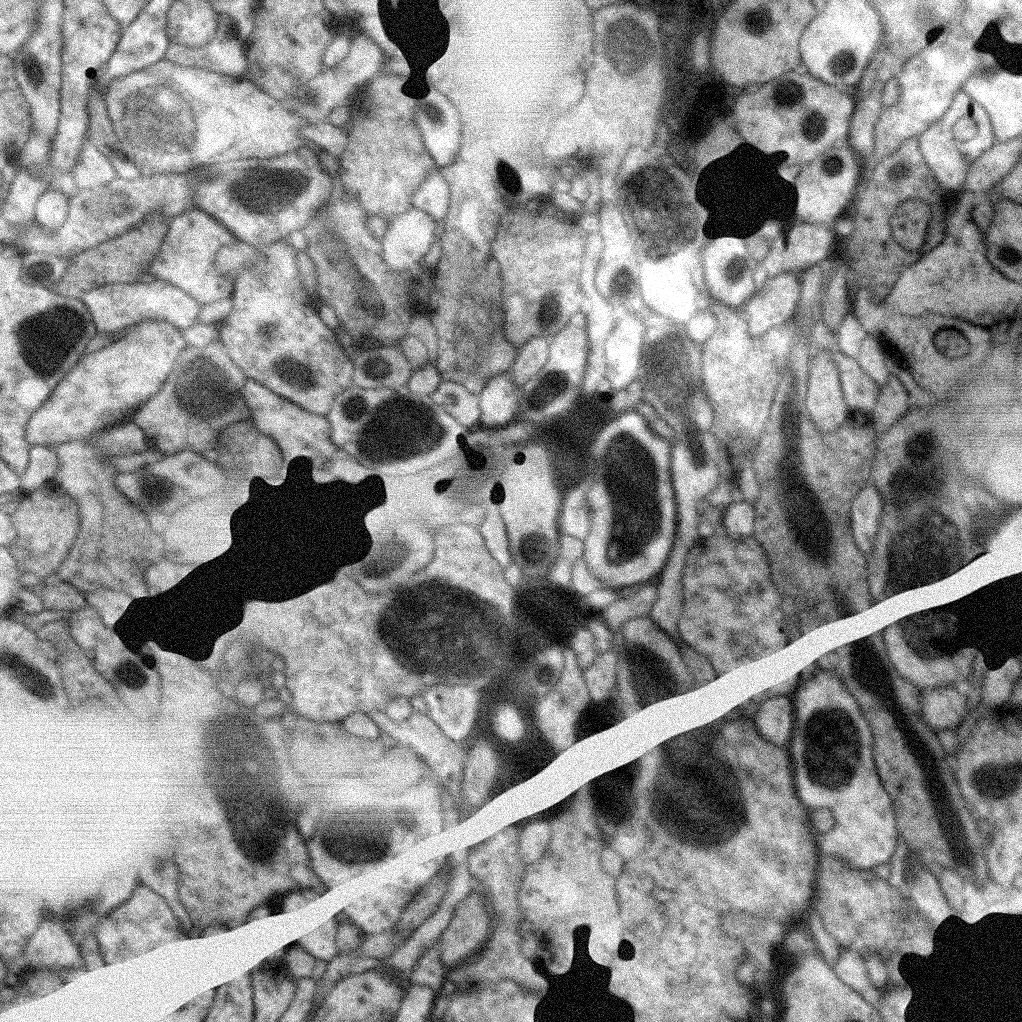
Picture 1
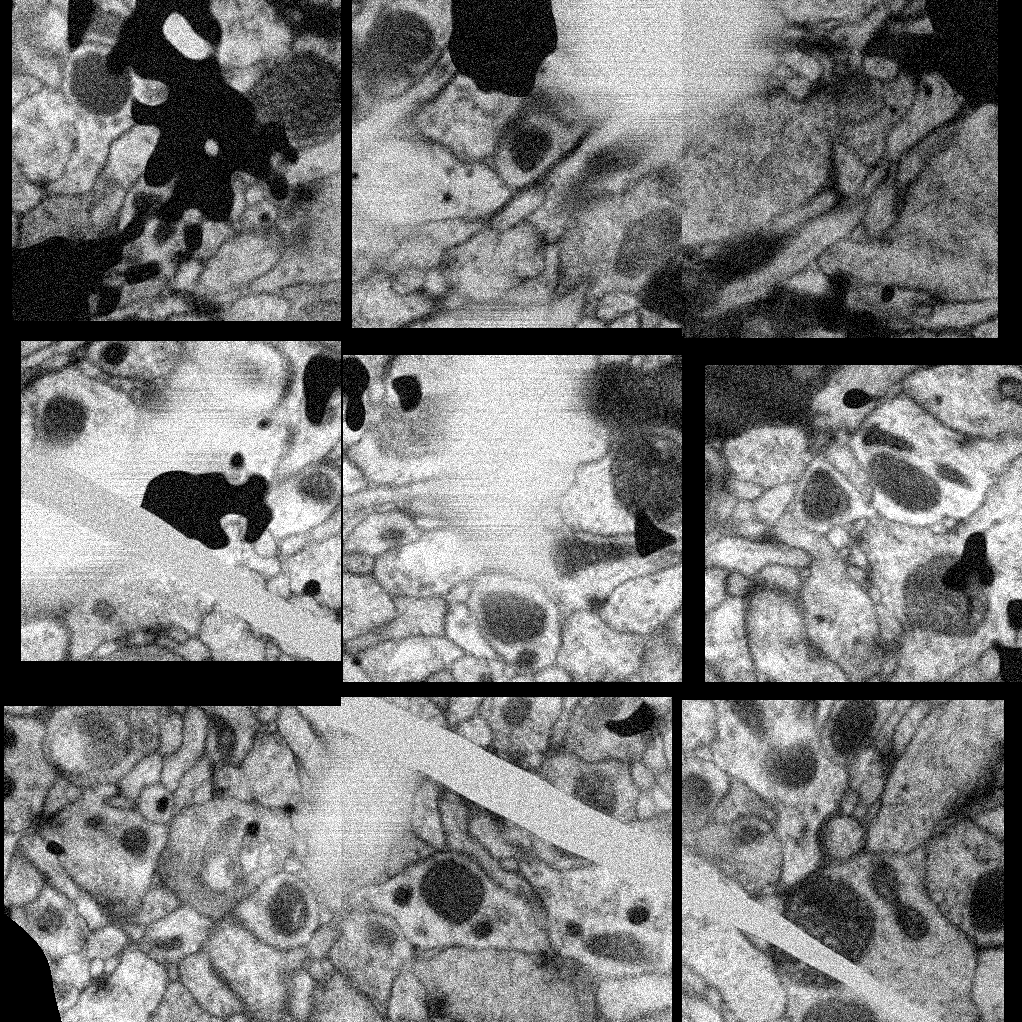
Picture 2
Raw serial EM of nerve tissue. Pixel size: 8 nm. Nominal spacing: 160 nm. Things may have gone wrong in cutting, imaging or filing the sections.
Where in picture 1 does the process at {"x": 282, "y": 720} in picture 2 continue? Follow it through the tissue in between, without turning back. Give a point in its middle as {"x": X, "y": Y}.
{"x": 408, "y": 237}

